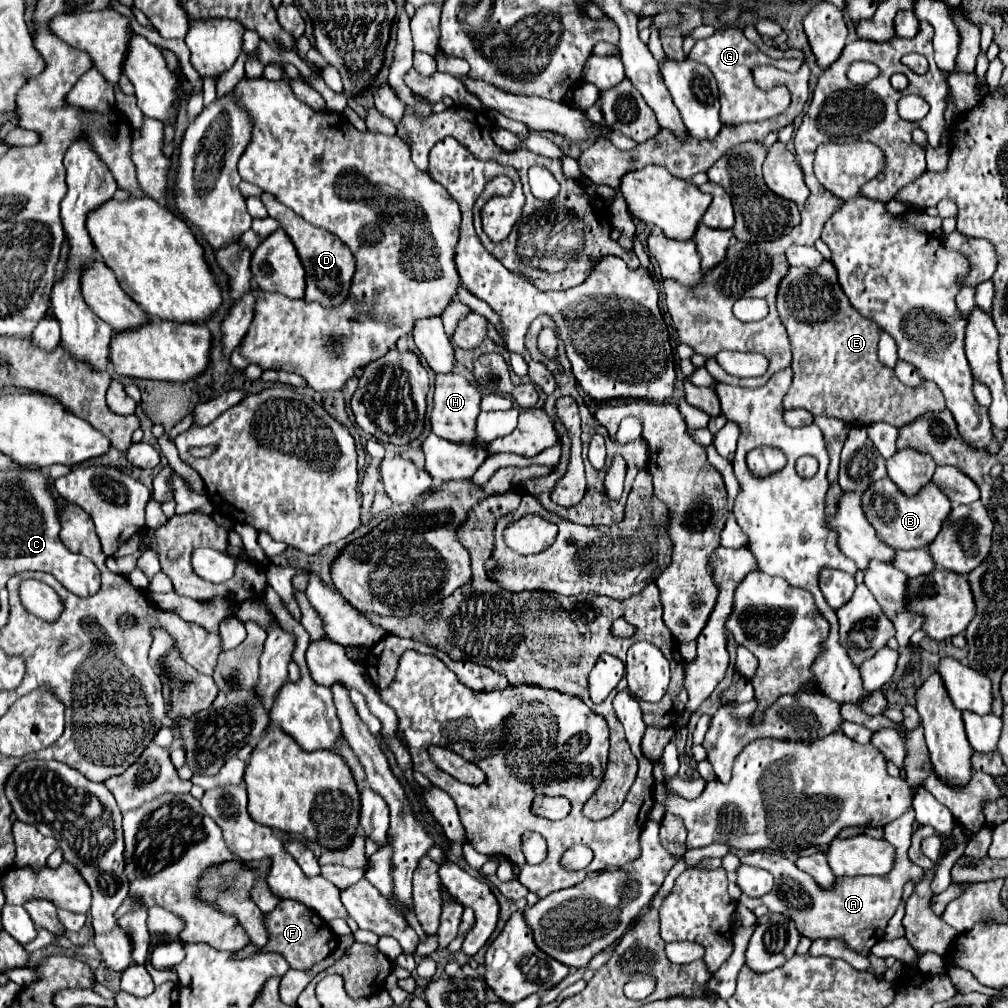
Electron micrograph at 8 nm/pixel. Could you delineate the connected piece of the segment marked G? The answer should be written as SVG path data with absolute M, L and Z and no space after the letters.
M723 28L717 30L707 40L697 40L693 46L691 60L697 60L701 64L707 64L709 70L715 74L719 92L721 92L721 122L723 124L741 124L741 122L759 122L773 118L789 106L789 90L785 86L775 86L771 90L761 90L753 82L753 68L769 64L785 72L797 72L797 68L803 64L801 60L775 60L763 54L755 44L745 42L745 36L739 28Z

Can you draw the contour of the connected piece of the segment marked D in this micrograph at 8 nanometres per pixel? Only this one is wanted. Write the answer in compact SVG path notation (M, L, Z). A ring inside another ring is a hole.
M261 194L261 200L265 204L265 208L269 210L269 216L279 220L281 228L287 232L287 236L293 240L299 258L305 266L307 272L307 292L305 292L305 300L307 302L319 302L325 308L335 308L339 306L347 296L349 296L349 288L351 288L351 280L355 274L355 258L351 254L351 250L337 240L337 236L333 236L331 232L311 226L309 222L305 222L301 216L297 216L291 208L283 206L281 202L275 200L273 194Z

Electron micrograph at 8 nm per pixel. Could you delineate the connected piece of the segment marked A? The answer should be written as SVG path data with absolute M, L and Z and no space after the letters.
M909 808L905 814L901 814L899 818L895 818L883 828L885 840L889 840L897 848L897 864L893 866L893 872L889 872L889 876L857 876L853 880L837 880L837 888L833 888L833 892L823 892L821 888L817 888L817 882L809 874L801 872L795 866L795 862L791 862L789 858L777 852L765 852L765 850L749 852L741 858L741 864L749 864L773 872L775 886L773 892L769 892L769 896L763 898L741 896L741 904L747 906L749 910L755 910L759 904L765 904L771 912L783 912L789 918L793 918L797 928L801 928L803 936L811 940L825 938L825 936L841 936L849 944L849 948L853 948L855 952L865 952L867 956L873 944L883 940L885 926L901 902L903 886L907 882L917 884L925 876L925 872L919 866L911 864L911 860L907 858L913 820L915 820L915 812L913 808Z

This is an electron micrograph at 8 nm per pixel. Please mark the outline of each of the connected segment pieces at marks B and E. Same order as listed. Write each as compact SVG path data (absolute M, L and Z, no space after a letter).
M885 478L863 494L863 508L867 520L877 530L879 540L897 550L917 550L927 548L937 538L943 520L951 512L951 502L935 484L927 484L917 496L905 496L889 478Z
M831 262L821 264L819 268L789 268L789 272L779 282L777 290L777 312L787 328L791 348L793 348L793 382L789 392L783 398L787 410L805 408L813 416L833 416L853 426L869 426L875 422L887 422L891 426L905 426L925 412L943 412L945 398L937 384L923 380L919 388L907 388L899 382L893 370L885 368L877 360L877 324L865 320L845 298L837 282L837 272Z

